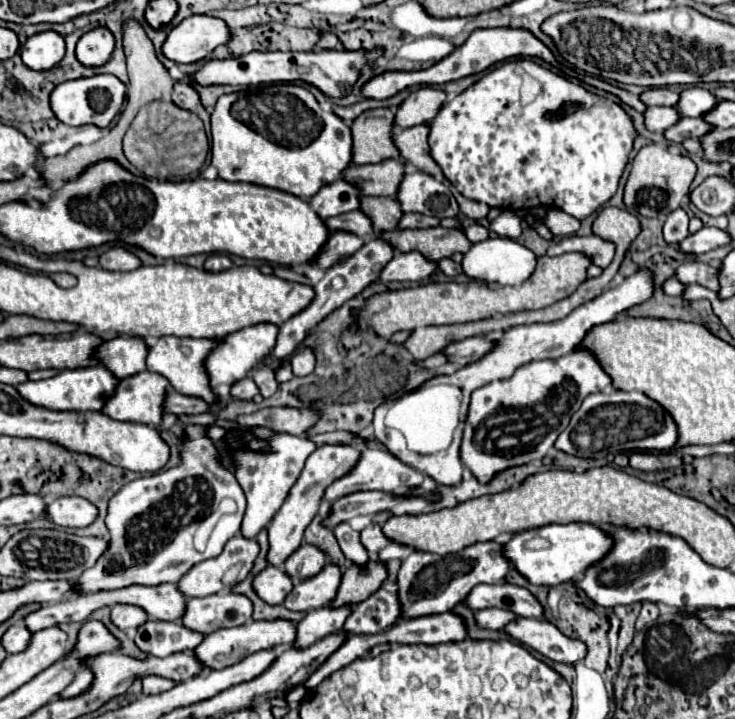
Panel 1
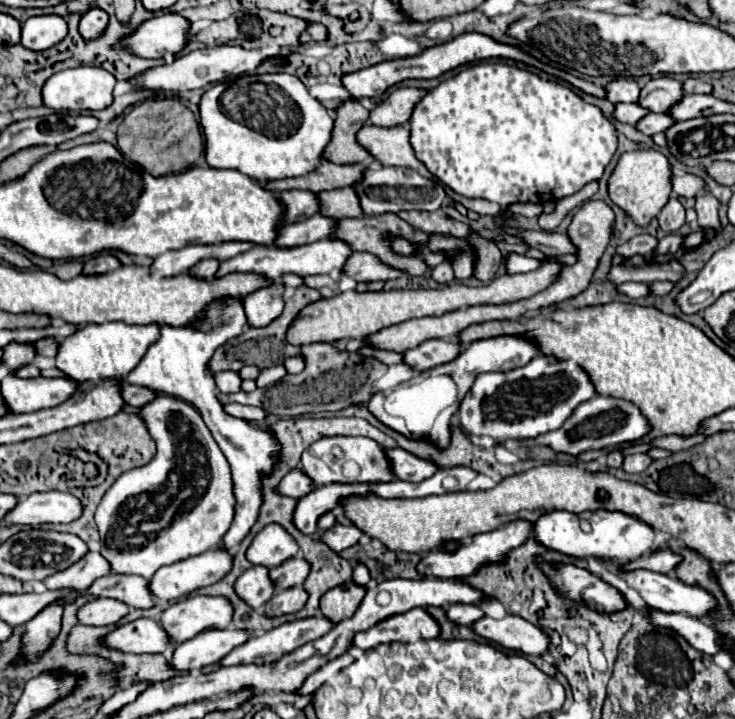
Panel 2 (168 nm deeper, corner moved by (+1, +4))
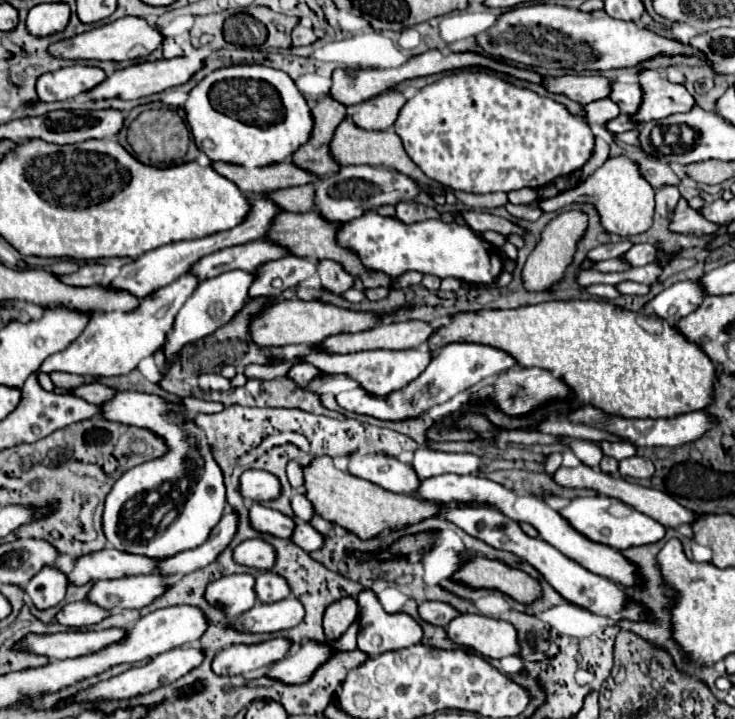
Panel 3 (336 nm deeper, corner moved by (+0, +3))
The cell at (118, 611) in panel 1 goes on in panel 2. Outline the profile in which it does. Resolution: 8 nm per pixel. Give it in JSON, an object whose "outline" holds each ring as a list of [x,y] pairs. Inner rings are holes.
{"outline":[[[96,598],[78,612],[78,620],[80,624],[88,624],[88,626],[106,626],[106,624],[118,624],[128,612],[130,606],[120,600]]]}

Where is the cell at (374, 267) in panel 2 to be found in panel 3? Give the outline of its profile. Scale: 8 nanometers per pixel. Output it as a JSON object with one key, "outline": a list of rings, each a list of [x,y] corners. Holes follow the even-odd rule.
{"outline":[[[319,261],[319,267],[317,267],[317,273],[319,273],[319,281],[321,281],[321,289],[325,291],[331,291],[331,293],[345,293],[347,289],[353,287],[355,279],[353,275],[349,275],[339,263],[335,261]]]}

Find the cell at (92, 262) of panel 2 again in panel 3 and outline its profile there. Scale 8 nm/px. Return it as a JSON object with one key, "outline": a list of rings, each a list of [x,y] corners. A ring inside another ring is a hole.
{"outline":[[[87,263],[87,265],[81,265],[79,271],[75,271],[71,275],[57,275],[57,279],[65,285],[71,285],[71,287],[101,285],[103,283],[103,265]]]}

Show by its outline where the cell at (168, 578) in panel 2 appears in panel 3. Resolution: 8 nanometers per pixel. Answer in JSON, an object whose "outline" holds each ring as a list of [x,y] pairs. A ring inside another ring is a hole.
{"outline":[[[135,575],[121,579],[95,581],[87,593],[87,601],[95,603],[107,611],[111,609],[141,609],[149,605],[159,593],[163,593],[163,577]]]}

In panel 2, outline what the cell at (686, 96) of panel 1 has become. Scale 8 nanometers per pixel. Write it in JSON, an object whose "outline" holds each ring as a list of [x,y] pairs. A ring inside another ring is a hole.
{"outline":[[[660,76],[650,80],[640,92],[640,104],[650,112],[668,112],[674,104],[678,104],[684,96],[682,82]]]}

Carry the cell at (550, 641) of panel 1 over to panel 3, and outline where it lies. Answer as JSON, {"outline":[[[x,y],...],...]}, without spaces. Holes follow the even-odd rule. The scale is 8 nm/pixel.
{"outline":[[[459,615],[445,627],[447,639],[491,659],[517,655],[517,631],[511,623],[485,615]]]}

